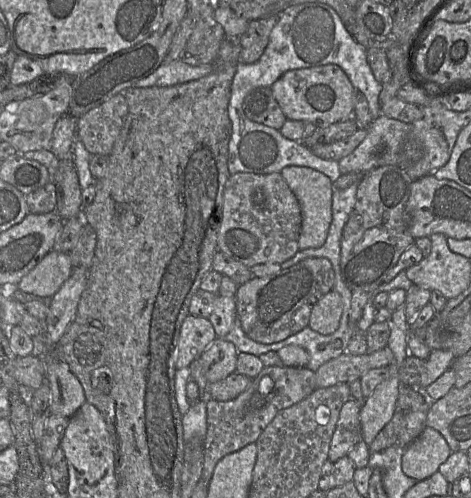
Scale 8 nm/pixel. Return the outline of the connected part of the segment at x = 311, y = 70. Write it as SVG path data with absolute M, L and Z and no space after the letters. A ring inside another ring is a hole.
M337 64L288 70L270 88L287 119L310 122L317 127L327 127L353 118L360 92Z

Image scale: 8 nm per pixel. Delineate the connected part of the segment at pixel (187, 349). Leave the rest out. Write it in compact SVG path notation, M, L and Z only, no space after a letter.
M187 315L184 319L176 353L176 369L189 367L217 338L209 319Z

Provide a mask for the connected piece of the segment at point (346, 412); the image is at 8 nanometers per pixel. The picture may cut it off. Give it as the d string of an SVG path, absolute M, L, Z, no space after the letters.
M354 399L342 406L328 453L328 460L332 463L347 456L358 442L363 441L360 411L361 404Z

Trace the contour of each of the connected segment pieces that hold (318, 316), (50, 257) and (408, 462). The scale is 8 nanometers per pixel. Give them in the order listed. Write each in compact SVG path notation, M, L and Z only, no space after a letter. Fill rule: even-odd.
M333 289L314 305L308 327L324 336L333 334L340 325L342 310L341 296Z
M49 251L17 284L17 288L40 299L49 300L73 270L69 253Z
M426 427L420 436L405 448L402 471L417 482L426 480L439 472L439 467L452 453L442 435Z

